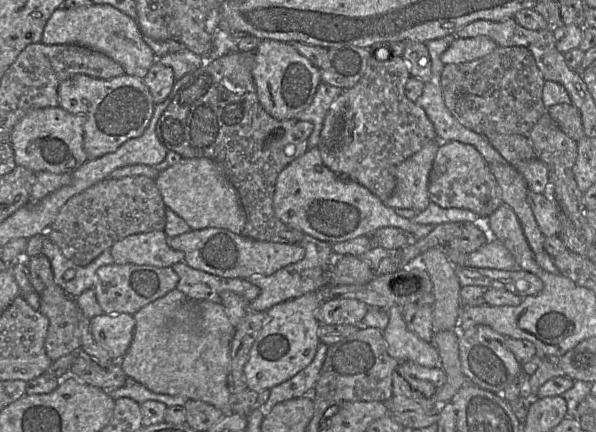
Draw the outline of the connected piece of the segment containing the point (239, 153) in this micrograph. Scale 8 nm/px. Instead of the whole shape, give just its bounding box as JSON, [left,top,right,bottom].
[155,52,308,244]

